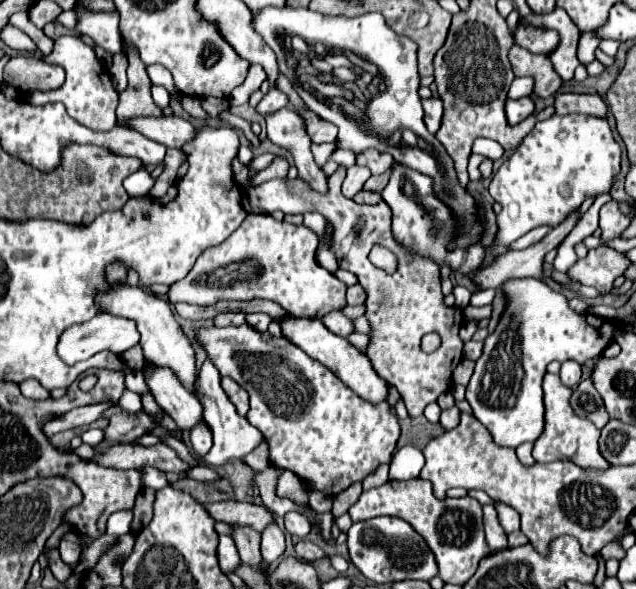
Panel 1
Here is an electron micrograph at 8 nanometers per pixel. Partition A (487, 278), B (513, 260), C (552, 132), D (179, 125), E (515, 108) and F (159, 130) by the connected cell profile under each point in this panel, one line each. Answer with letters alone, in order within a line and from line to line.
A B
C
D F
E

